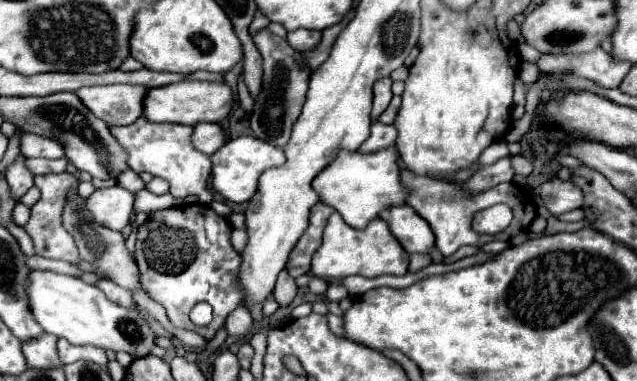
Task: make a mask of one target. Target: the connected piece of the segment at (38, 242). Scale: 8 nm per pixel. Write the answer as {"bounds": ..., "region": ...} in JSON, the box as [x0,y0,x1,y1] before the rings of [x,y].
{"bounds":[24,173,80,265],"region":[[[70,173],[36,175],[34,177],[34,185],[42,191],[42,197],[32,207],[30,221],[24,225],[24,229],[32,237],[36,253],[40,257],[46,257],[46,259],[62,259],[62,261],[68,261],[68,263],[74,263],[76,265],[80,261],[80,255],[78,255],[78,249],[76,249],[76,243],[74,243],[72,235],[62,227],[62,209],[66,205],[66,197],[64,195],[68,193],[70,187],[76,187],[78,185],[78,179],[74,175],[70,175]]]}

